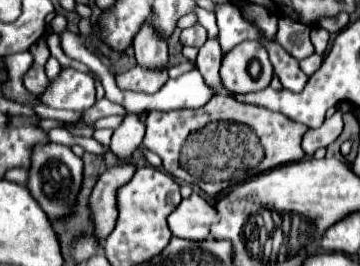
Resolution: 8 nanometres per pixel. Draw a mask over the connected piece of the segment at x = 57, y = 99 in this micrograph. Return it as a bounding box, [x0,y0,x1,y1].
[36,66,96,112]

